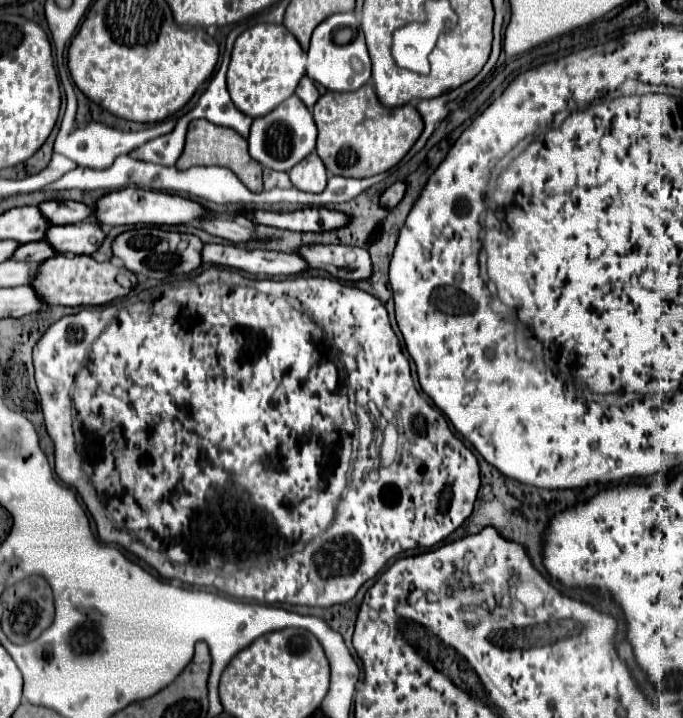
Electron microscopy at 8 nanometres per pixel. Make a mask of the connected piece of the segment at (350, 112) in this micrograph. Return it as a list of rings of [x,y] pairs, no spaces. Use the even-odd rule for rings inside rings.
[[[305,75],[295,93],[309,109],[313,109],[313,119],[319,129],[317,155],[327,167],[329,175],[345,177],[371,177],[383,173],[397,165],[405,153],[413,147],[423,131],[421,115],[413,105],[385,107],[379,103],[373,87],[367,83],[351,93],[327,91],[319,97],[313,81]],[[317,101],[317,103],[315,103]],[[315,105],[315,107],[313,107]]]

